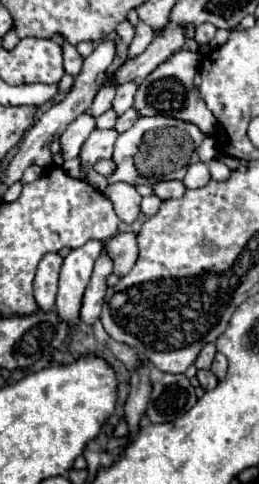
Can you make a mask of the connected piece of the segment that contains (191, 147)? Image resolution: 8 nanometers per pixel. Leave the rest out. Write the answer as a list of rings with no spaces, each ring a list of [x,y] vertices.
[[[167,116],[139,118],[133,128],[119,134],[113,150],[115,172],[109,176],[109,184],[125,182],[131,186],[147,184],[153,186],[161,180],[183,180],[187,168],[199,162],[197,148],[203,142],[203,134],[195,124],[181,122]]]

